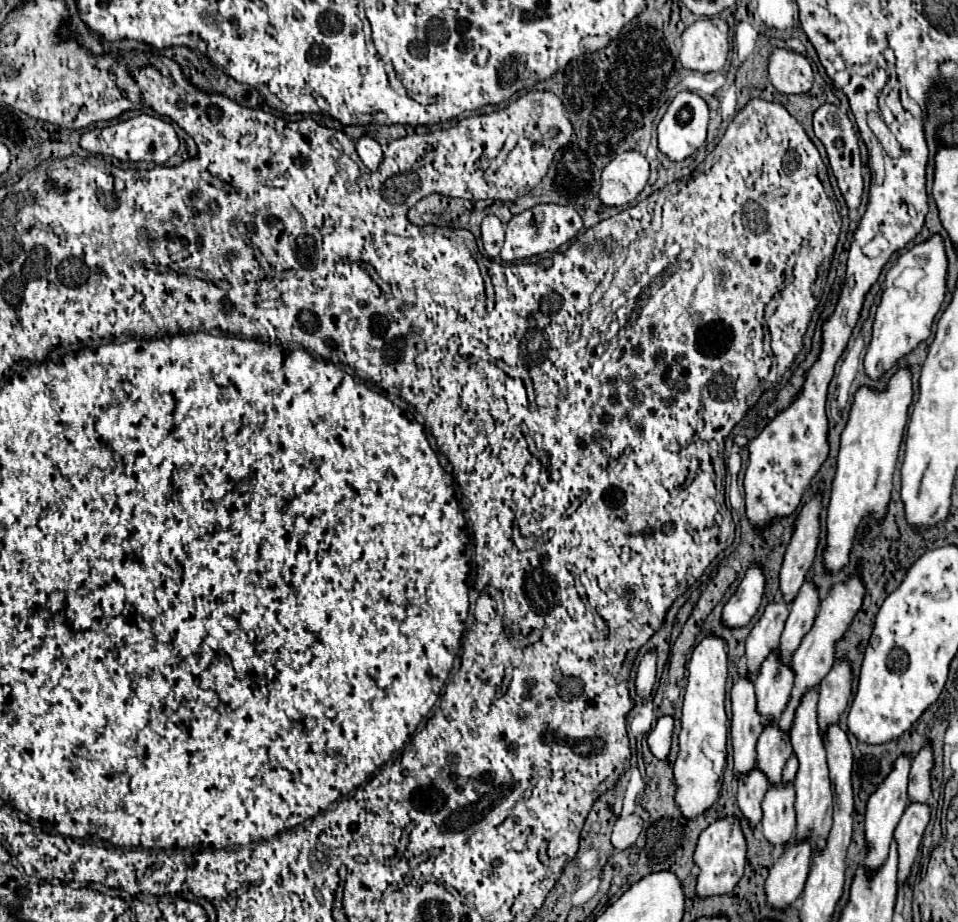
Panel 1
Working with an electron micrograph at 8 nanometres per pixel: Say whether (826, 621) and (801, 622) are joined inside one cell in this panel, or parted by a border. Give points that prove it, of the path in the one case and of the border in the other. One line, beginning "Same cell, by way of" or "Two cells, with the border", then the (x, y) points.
Two cells, with the border (790, 667), (792, 654), (795, 654), (799, 645), (801, 645), (803, 637), (809, 633), (814, 625), (822, 597)

